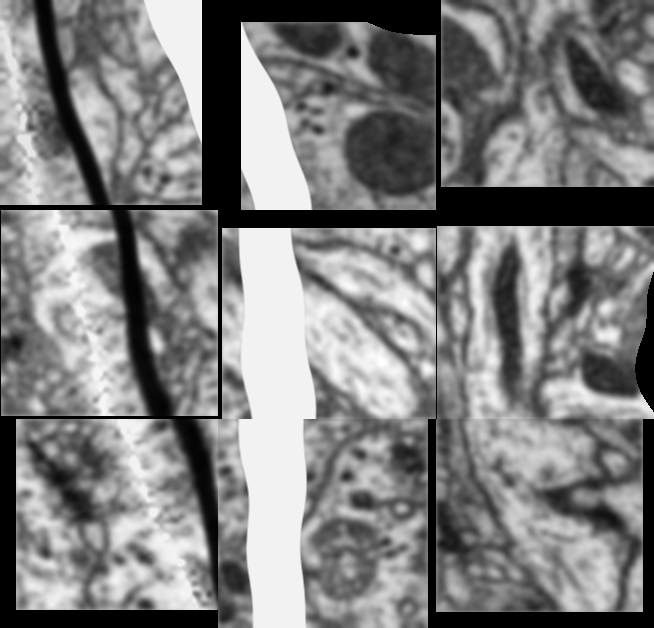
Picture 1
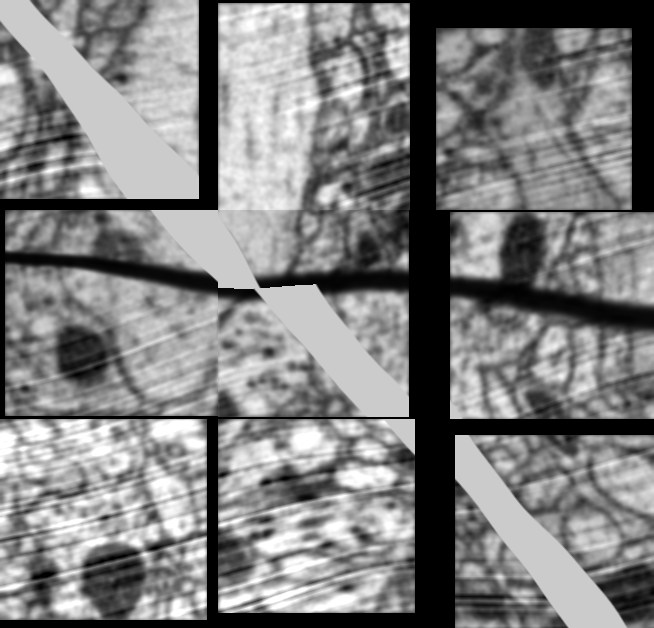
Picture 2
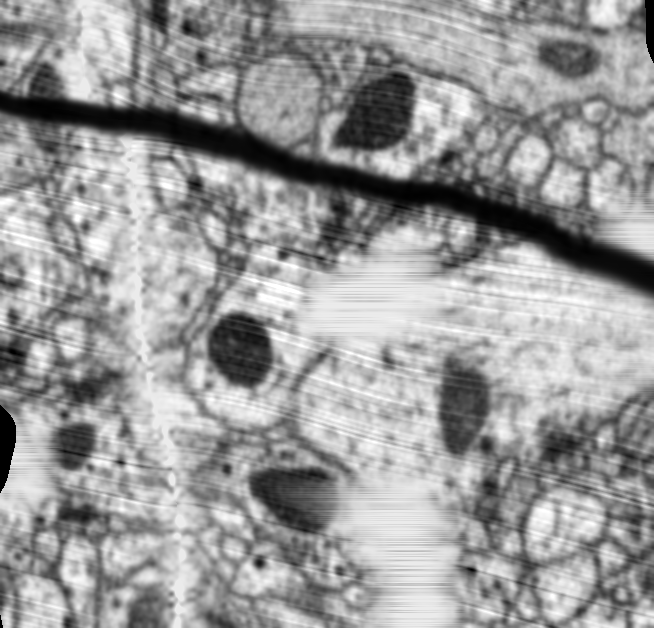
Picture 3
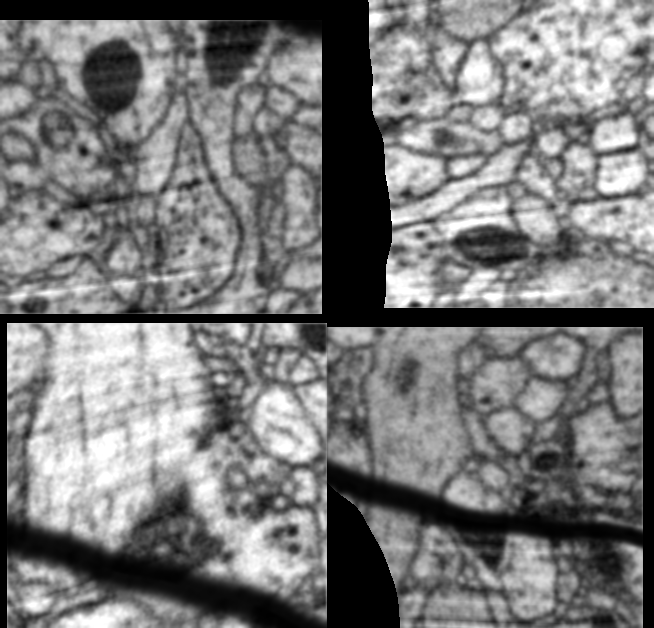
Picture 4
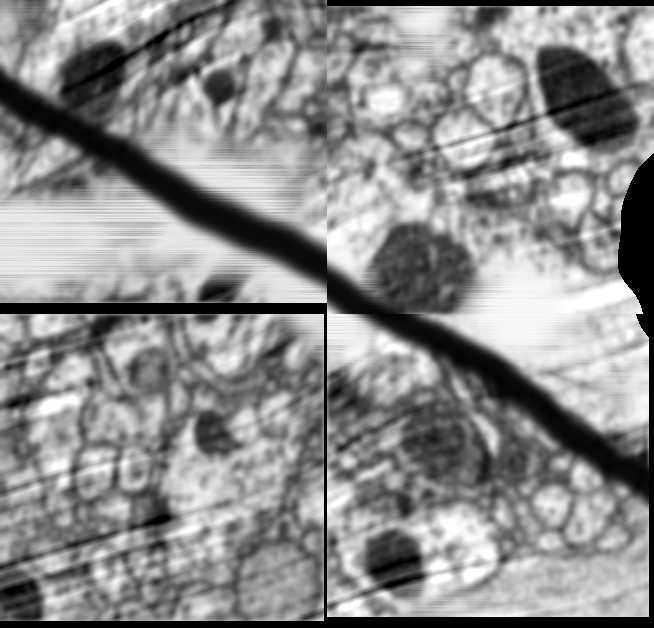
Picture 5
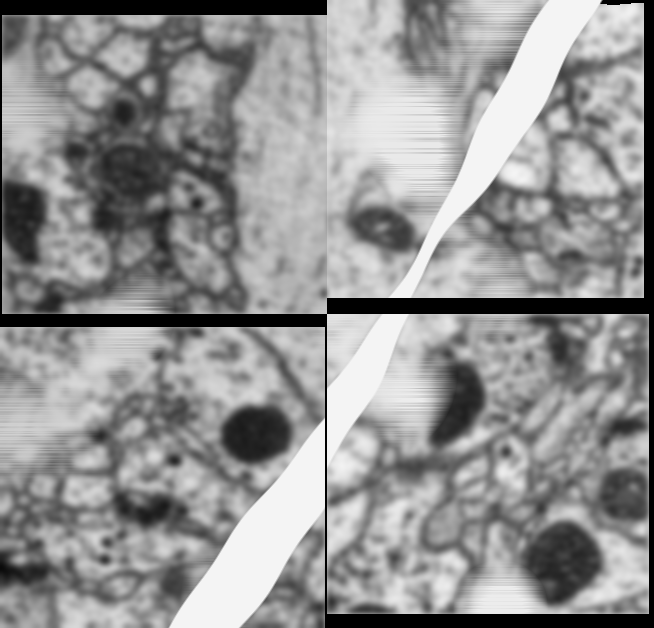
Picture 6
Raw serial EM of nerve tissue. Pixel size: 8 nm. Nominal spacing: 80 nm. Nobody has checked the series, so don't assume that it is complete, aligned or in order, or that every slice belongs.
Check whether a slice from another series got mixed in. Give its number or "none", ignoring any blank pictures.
1

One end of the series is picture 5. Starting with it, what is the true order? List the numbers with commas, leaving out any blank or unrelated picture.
5, 4, 3, 6, 2

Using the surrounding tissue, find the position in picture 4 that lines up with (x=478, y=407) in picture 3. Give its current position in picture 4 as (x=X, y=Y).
(x=179, y=531)

